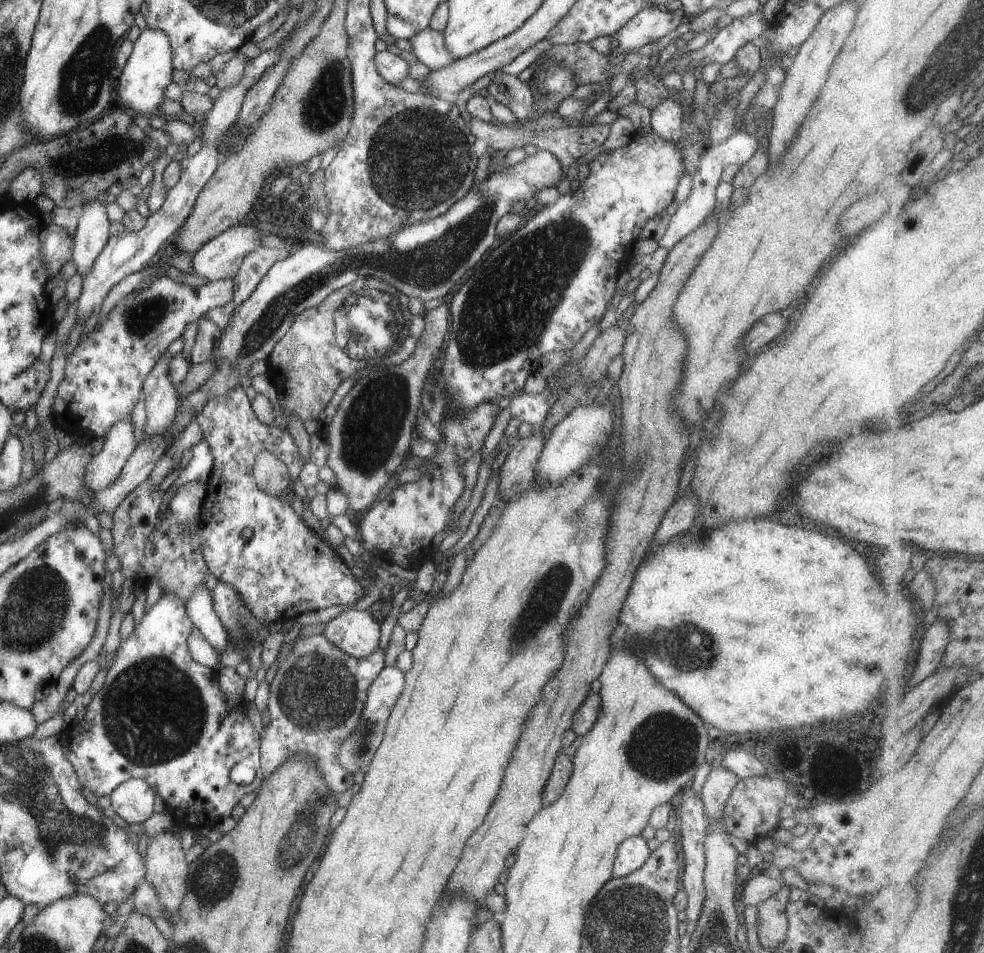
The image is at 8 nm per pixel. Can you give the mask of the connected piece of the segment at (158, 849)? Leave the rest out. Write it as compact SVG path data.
M161 830L155 836L151 836L145 849L145 874L144 880L149 880L155 890L157 890L157 898L161 902L161 906L167 910L172 923L177 917L177 908L185 896L185 880L188 872L188 864L185 862L184 852L181 848L179 838L172 832Z

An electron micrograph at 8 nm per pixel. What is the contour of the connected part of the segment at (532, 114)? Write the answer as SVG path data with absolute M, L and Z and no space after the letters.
M497 73L487 84L489 95L497 103L507 107L516 121L534 120L539 116L533 108L533 94L526 82L521 82L516 76Z

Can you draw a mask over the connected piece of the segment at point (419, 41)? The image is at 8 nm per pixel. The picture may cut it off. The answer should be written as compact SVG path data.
M423 28L423 31L417 32L415 36L409 38L411 51L421 65L425 65L429 71L439 70L451 62L455 62L457 58L453 58L447 52L447 46L442 34L431 30L431 28Z

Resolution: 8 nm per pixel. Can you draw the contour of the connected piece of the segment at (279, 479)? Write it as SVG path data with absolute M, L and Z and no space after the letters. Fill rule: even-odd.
M261 450L257 452L251 468L252 478L256 488L270 497L287 494L289 474L287 466L271 452Z

